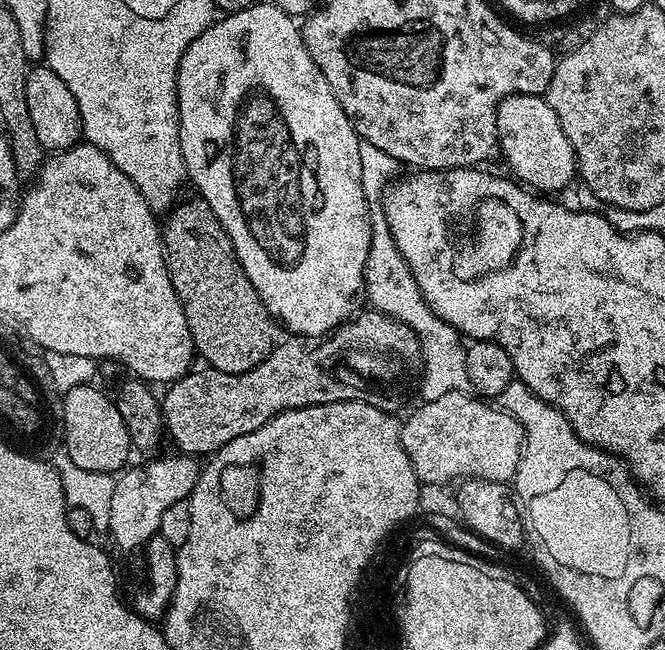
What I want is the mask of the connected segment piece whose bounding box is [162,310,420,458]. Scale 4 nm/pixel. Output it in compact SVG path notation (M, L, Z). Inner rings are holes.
M375 310L361 311L347 324L331 333L330 338L321 339L317 344L320 344L317 348L307 348L307 343L303 339L296 344L285 339L277 343L272 353L261 364L254 366L254 370L246 370L242 374L226 374L222 370L204 366L201 367L201 372L192 370L181 380L173 380L167 385L165 392L168 393L162 396L163 431L167 439L172 439L180 447L177 449L181 453L204 458L214 454L222 446L234 442L234 438L242 438L242 434L250 434L266 426L266 422L270 422L278 414L295 408L332 402L332 396L320 396L320 387L328 385L328 376L333 370L350 372L357 380L371 382L373 385L388 384L395 378L399 368L408 368L413 361L420 360L420 343L411 326L390 318L385 312Z

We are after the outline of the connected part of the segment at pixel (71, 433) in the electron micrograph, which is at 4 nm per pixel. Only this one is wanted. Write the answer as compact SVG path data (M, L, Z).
M95 383L76 385L63 393L64 400L64 444L63 451L82 470L116 474L129 463L128 452L133 451L130 435L122 420L115 399L107 396Z

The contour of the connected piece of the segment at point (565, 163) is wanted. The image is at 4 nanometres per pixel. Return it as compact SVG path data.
M511 96L498 106L498 138L500 156L508 163L507 171L519 183L540 194L556 194L577 179L576 155L558 114L550 110L544 96Z

